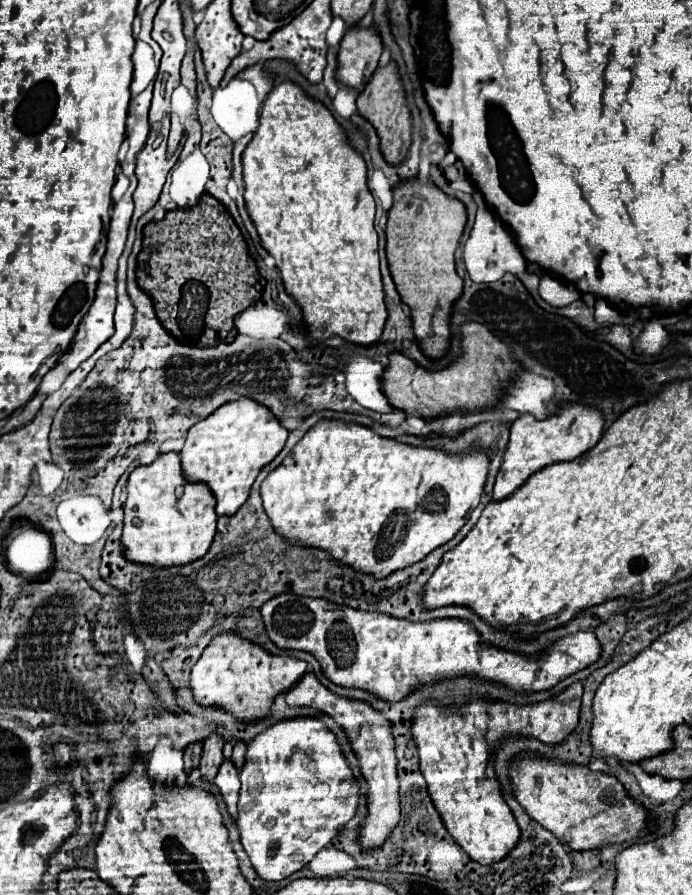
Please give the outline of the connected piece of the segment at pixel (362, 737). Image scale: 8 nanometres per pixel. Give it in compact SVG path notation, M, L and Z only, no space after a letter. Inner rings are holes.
M308 671L304 677L286 691L286 703L290 707L314 707L318 711L324 711L336 719L336 723L346 731L354 753L360 761L360 771L368 781L368 817L362 823L360 831L360 843L364 849L372 849L384 843L388 833L396 827L400 819L400 805L398 805L398 773L396 773L396 755L394 755L394 737L392 737L392 725L384 717L382 711L374 709L366 701L360 699L344 699L336 693L332 693L328 687L324 687L318 677Z

